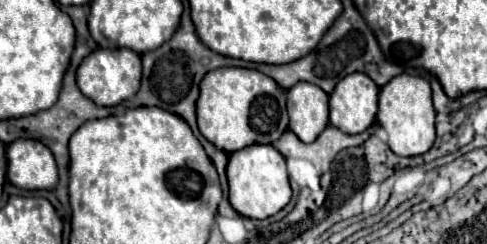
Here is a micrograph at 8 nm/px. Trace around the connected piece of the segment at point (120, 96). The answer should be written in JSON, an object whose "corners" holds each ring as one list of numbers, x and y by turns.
{"corners":[[97,49,83,59,77,69,77,85,85,97,101,107,113,107,131,99,141,83,141,55,129,49]]}

